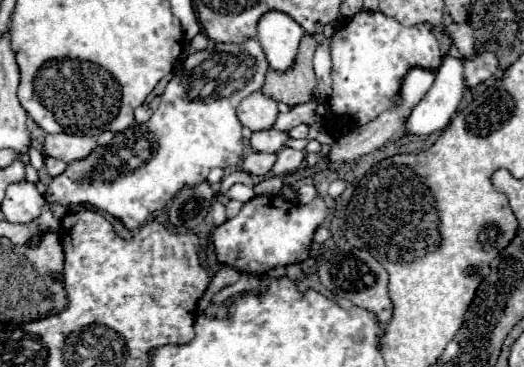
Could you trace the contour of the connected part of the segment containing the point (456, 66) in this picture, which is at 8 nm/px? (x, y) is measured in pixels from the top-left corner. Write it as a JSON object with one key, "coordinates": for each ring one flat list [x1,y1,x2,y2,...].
{"coordinates":[[445,57,437,69,437,79,407,119,407,133,431,135,443,131,463,97,463,65,455,57]]}

